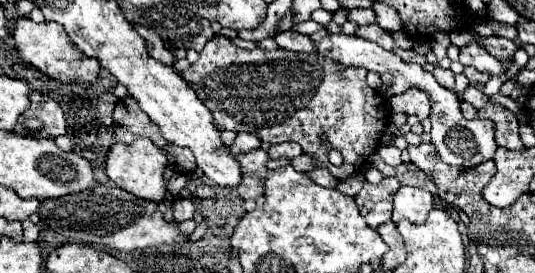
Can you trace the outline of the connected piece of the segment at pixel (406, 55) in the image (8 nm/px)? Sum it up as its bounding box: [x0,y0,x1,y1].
[392,48,426,64]

